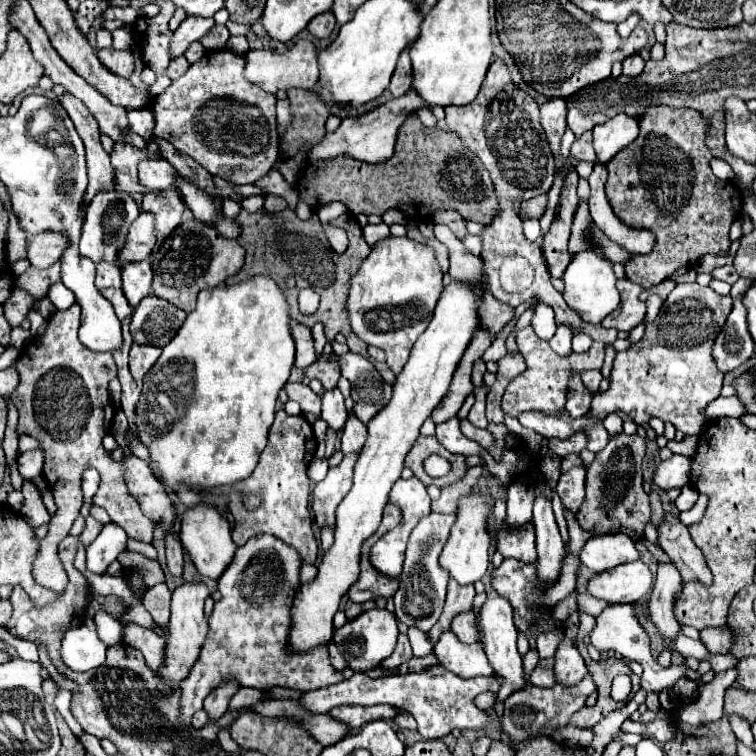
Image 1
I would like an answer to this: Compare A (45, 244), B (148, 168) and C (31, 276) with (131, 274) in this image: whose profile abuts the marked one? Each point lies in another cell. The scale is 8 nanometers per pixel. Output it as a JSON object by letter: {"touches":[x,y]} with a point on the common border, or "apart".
{"A":"apart","B":"apart","C":"apart"}

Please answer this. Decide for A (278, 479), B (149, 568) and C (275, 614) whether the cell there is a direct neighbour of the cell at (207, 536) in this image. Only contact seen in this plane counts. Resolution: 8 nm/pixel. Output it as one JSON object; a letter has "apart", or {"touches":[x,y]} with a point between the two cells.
{"A":{"touches":[233,539]},"B":"apart","C":{"touches":[228,564]}}

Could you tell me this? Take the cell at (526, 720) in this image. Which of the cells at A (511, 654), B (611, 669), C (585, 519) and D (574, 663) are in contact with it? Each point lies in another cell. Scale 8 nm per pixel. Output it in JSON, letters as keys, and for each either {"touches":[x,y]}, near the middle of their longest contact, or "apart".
{"A":{"touches":[515,692]},"B":{"touches":[592,679]},"C":"apart","D":{"touches":[573,685]}}

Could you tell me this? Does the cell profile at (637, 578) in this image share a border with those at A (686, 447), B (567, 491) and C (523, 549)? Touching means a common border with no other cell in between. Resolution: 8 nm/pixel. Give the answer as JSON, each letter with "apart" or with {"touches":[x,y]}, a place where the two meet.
{"A":"apart","B":"apart","C":"apart"}

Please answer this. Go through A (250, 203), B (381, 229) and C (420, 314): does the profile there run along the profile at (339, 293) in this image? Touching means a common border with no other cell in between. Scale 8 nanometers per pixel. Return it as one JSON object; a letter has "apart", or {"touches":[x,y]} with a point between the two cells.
{"A":{"touches":[252,212]},"B":{"touches":[364,238]},"C":{"touches":[354,272]}}

